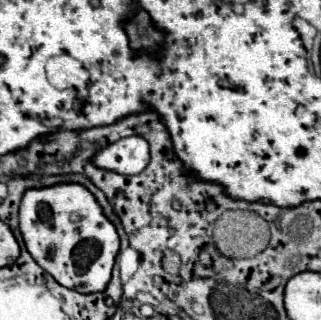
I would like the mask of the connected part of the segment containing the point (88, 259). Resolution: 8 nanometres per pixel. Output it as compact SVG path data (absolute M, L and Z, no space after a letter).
M76 182L28 188L20 204L20 232L32 258L66 288L90 294L102 292L112 276L120 238L104 216L94 194Z

